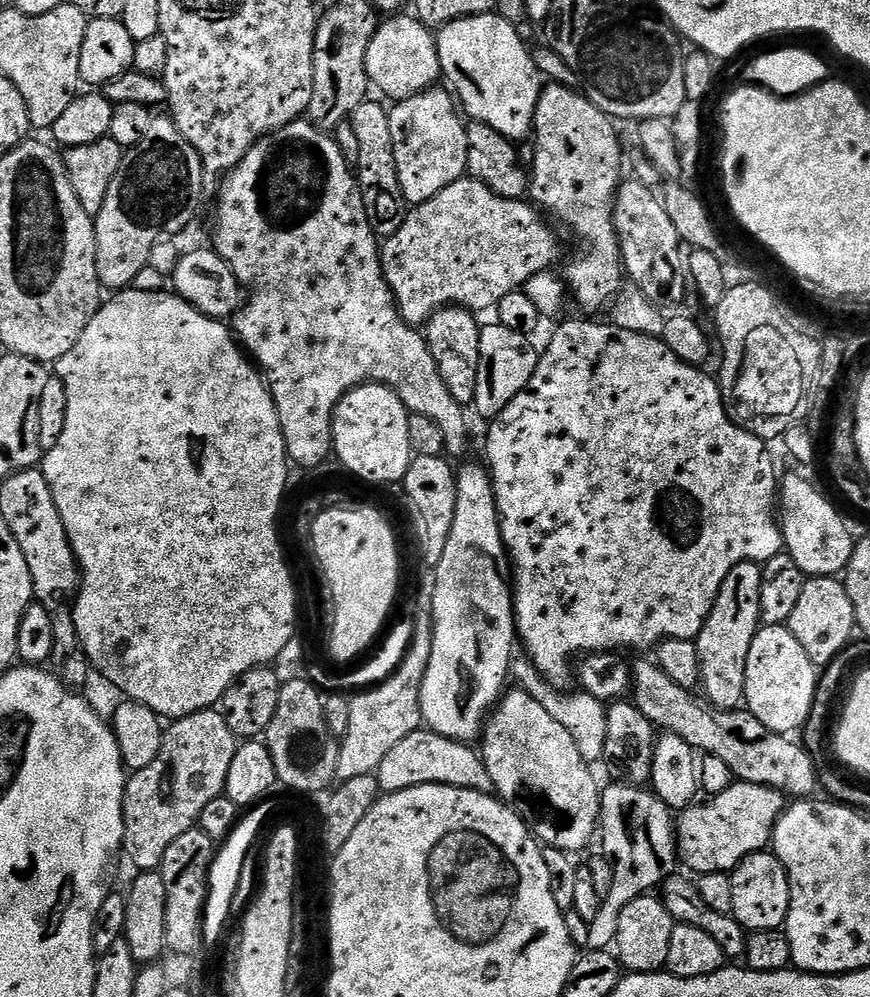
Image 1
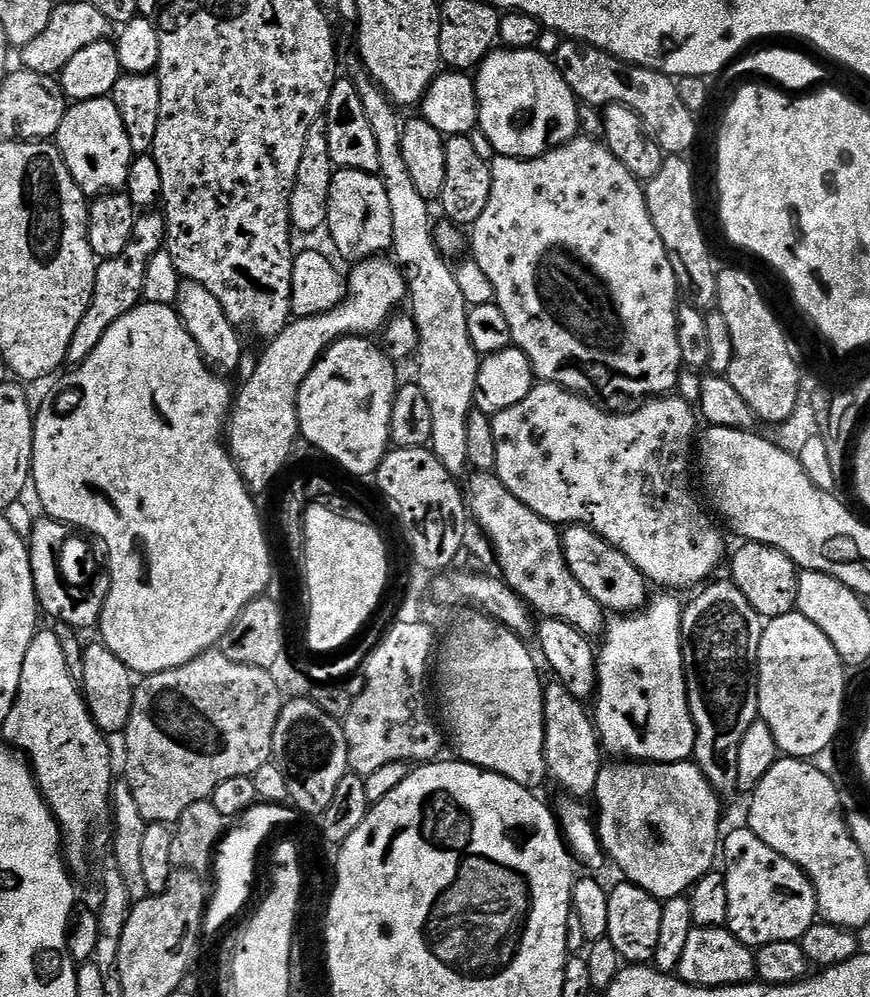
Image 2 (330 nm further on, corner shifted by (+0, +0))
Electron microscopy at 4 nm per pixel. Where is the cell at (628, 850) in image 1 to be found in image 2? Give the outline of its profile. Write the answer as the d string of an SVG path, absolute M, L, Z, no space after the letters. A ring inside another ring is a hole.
M680 760L676 764L653 764L651 762L616 762L620 764L605 763L598 774L596 791L594 793L595 807L598 809L598 835L600 843L607 855L612 856L612 860L624 871L623 879L630 884L637 884L642 890L646 890L657 900L663 902L675 896L685 895L692 885L713 867L712 859L717 859L718 845L722 840L720 832L720 803L722 797L719 792L715 792L710 786L710 782L702 774L700 767L695 762Z

